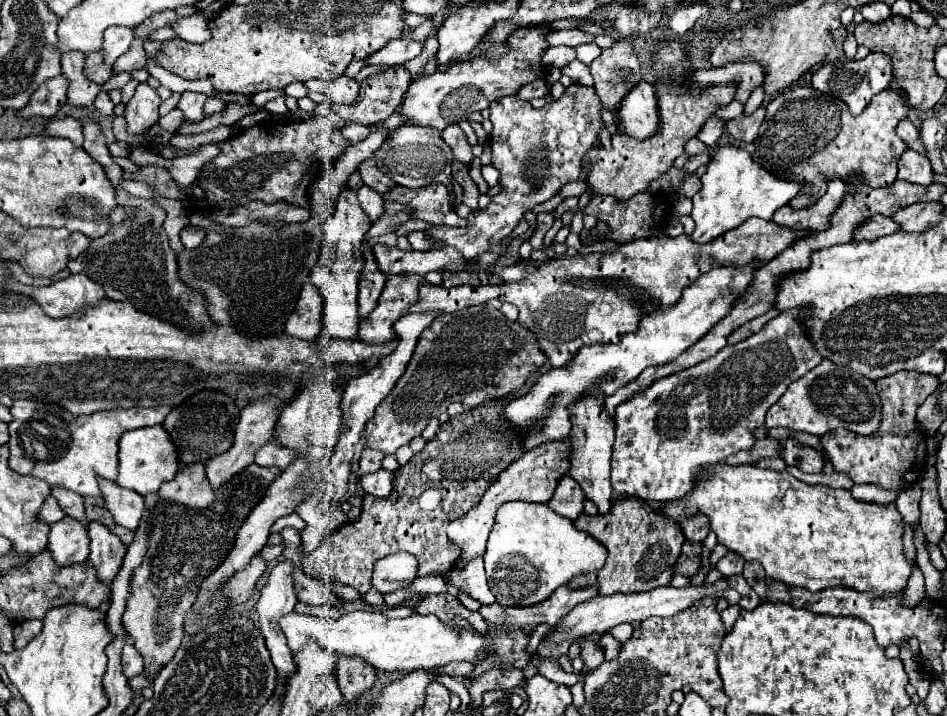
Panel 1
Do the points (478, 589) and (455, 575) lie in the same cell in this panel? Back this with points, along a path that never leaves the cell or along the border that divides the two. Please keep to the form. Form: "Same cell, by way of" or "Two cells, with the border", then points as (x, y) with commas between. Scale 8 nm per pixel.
Same cell, by way of (466, 587)

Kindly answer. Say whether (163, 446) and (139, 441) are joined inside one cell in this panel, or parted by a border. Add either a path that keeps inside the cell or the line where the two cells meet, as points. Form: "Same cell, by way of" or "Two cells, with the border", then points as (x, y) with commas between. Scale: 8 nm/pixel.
Same cell, by way of (151, 443)

